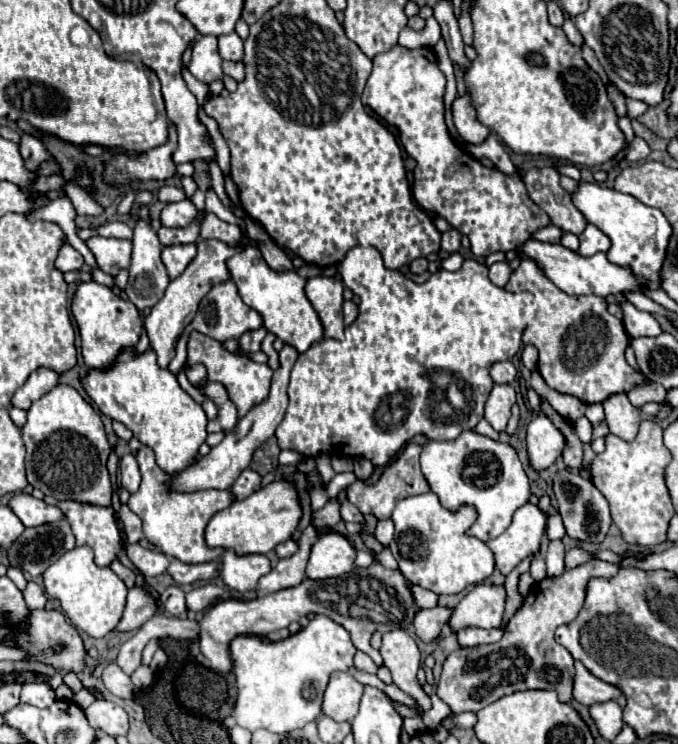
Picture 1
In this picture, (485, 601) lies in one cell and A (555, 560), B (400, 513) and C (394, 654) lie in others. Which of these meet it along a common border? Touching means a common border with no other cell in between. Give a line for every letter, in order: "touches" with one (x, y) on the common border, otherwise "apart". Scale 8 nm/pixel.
A: apart
B: touches (474, 584)
C: apart

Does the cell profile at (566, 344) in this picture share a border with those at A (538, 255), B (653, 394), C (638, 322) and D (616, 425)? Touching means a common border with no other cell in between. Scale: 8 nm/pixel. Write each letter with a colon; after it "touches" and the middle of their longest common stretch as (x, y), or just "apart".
A: touches (557, 285)
B: touches (634, 385)
C: touches (624, 327)
D: touches (614, 393)

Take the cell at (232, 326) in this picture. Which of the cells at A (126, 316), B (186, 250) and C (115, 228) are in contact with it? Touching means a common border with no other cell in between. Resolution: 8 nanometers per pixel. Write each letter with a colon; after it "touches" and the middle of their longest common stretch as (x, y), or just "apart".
A: apart
B: apart
C: apart

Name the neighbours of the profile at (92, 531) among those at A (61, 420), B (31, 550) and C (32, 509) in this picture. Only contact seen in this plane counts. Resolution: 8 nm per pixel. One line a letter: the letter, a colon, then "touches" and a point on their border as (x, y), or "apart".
A: touches (84, 502)
B: touches (71, 531)
C: touches (61, 511)

